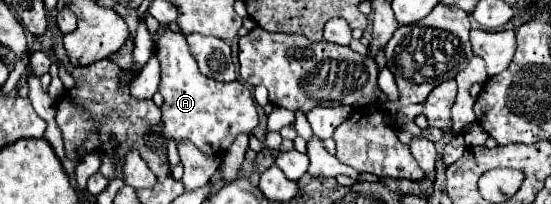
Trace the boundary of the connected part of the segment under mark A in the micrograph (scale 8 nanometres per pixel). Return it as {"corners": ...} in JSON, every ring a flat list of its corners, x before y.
{"corners":[[166,30,156,38,156,56,160,58,162,66,162,80,160,80,160,94,164,96,162,110,162,130,160,134,146,134,144,142,154,150,160,152,168,148,168,142,192,142,200,152,208,156,224,156,230,144,236,140,238,134,250,134,258,126,258,114,252,100,252,92,242,82,216,82,212,78,204,78,200,74,196,60,188,52,186,36]]}

